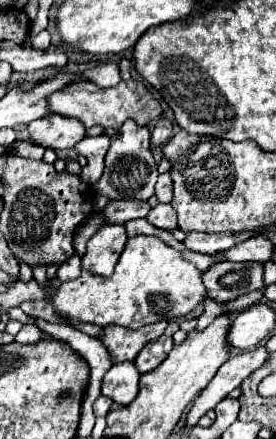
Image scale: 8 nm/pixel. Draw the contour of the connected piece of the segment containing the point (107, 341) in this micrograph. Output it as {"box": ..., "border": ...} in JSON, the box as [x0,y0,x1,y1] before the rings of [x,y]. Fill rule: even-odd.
{"box":[102,321,166,363],"border":[[[158,321],[152,325],[144,325],[136,331],[128,329],[128,327],[118,327],[118,325],[108,325],[104,327],[104,337],[102,343],[104,347],[110,351],[112,361],[120,363],[120,361],[134,361],[134,357],[138,355],[138,351],[154,341],[156,337],[160,337],[166,329],[166,321]]]}

